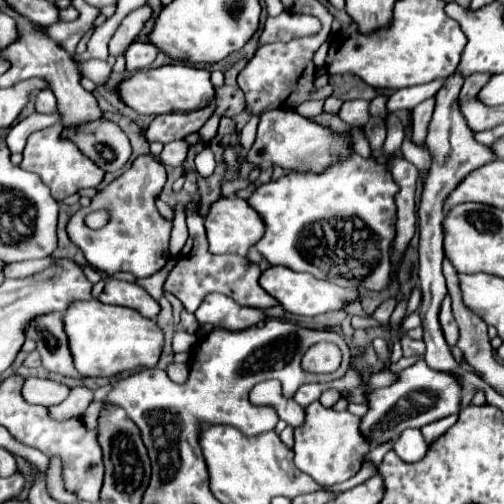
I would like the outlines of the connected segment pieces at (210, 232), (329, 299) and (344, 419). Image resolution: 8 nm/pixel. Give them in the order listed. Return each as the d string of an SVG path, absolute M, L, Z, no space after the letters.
M223 197L217 203L213 203L207 221L207 239L209 239L209 251L211 253L237 253L237 255L247 255L247 251L263 237L265 233L265 223L261 215L241 197Z
M269 267L267 271L263 271L263 275L259 279L259 285L271 297L275 297L283 305L285 311L289 311L293 315L307 315L307 317L341 309L347 301L351 301L353 297L357 297L355 291L353 293L345 291L343 287L335 287L329 281L319 281L319 279L315 279L309 273L297 273L297 271L291 271L287 267Z
M319 401L311 403L305 409L303 425L295 427L295 465L319 485L335 485L351 479L361 469L365 453L369 453L369 439L363 439L359 423L361 417L349 411L339 413L325 409Z

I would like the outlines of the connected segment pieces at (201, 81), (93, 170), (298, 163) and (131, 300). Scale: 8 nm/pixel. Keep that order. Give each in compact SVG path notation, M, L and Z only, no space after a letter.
M183 63L163 65L159 69L137 71L131 79L119 87L121 99L141 115L163 115L163 113L191 113L207 107L215 99L215 87L207 69L195 69Z
M57 123L47 129L35 131L27 141L27 147L23 151L23 161L21 161L21 167L25 171L33 171L43 179L43 183L51 189L55 201L63 201L65 197L77 193L79 189L97 187L105 177L105 171L101 167L95 167L95 163L91 163L91 159L87 159L73 143L63 141L59 137L61 129L63 125Z
M275 109L275 111L267 111L261 115L259 127L257 127L257 139L253 147L247 151L245 159L251 165L273 163L291 171L309 171L309 169L323 171L335 159L349 155L347 145L349 145L347 137L339 133L331 133L327 127L301 117L293 109Z
M107 279L103 293L99 295L99 301L109 303L109 305L121 305L121 307L131 307L139 311L143 317L157 317L159 313L159 303L137 283L127 283L119 279Z

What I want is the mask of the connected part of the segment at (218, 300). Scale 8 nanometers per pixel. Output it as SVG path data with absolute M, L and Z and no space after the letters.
M223 293L207 295L205 301L201 303L201 307L195 311L195 315L201 325L209 323L213 327L223 327L223 329L231 329L231 331L247 329L247 327L253 327L259 321L267 319L263 309L243 307Z

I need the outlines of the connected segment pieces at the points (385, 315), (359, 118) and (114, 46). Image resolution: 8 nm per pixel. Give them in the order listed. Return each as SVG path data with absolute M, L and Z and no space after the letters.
M393 297L385 299L385 301L373 311L373 317L375 317L377 321L381 321L381 323L389 323L389 317L391 317L395 305L397 305L397 299L393 299Z
M353 99L353 101L345 101L341 111L339 111L339 117L349 123L351 127L359 127L363 129L367 119L369 119L369 101L363 101L363 99Z
M143 5L141 9L129 13L109 41L109 55L113 55L113 57L123 55L125 49L135 41L137 33L143 29L143 25L149 17L151 17L151 7L149 5Z

